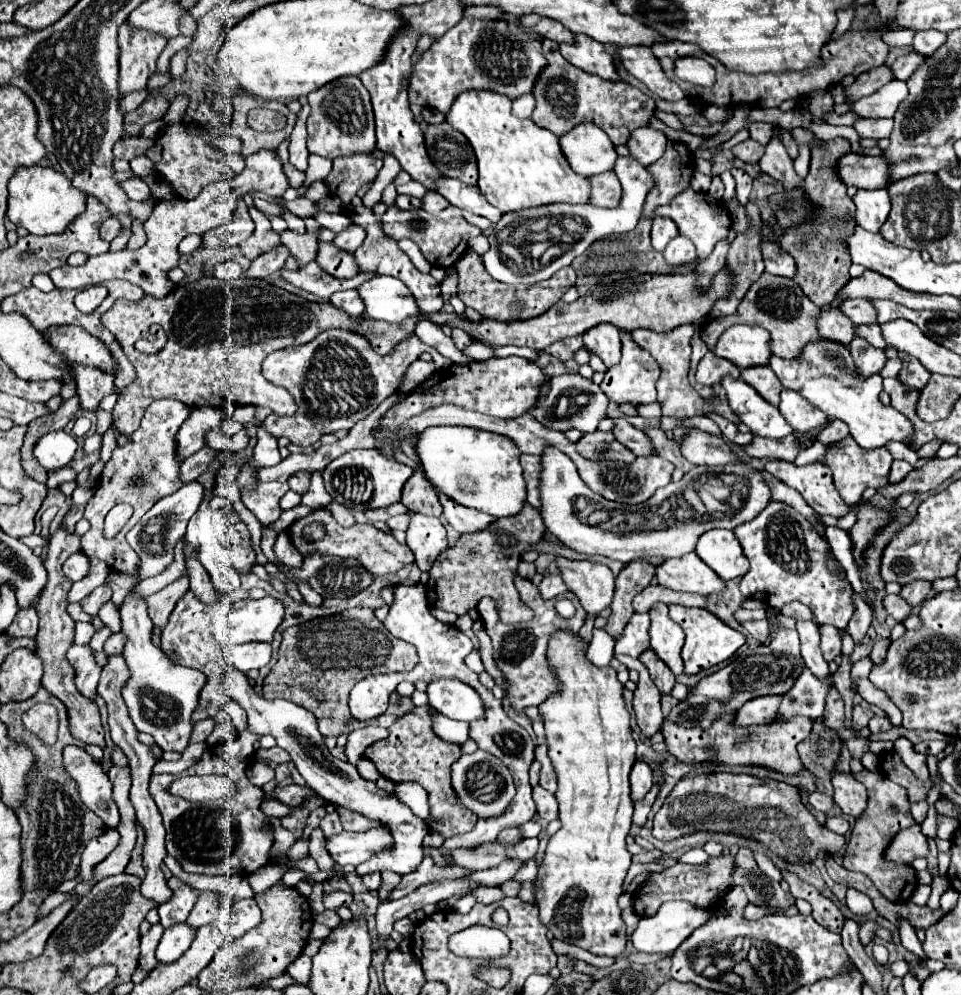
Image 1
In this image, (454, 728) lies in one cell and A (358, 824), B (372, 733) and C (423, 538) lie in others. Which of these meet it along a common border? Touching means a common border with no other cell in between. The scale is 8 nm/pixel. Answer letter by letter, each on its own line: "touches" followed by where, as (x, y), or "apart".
A: apart
B: apart
C: apart

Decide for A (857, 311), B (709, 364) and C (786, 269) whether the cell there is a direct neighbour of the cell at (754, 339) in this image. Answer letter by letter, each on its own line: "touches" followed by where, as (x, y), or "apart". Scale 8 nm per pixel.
A: apart
B: touches (727, 359)
C: apart

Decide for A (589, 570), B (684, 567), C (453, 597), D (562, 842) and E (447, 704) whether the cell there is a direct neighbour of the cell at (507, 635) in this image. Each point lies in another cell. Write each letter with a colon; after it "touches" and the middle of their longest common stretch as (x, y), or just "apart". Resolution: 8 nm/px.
A: touches (581, 608)
B: apart
C: touches (520, 599)
D: touches (552, 666)
E: apart

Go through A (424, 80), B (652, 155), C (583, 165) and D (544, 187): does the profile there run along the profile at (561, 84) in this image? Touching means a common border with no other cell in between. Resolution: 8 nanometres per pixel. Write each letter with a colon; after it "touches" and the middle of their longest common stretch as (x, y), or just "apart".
A: touches (542, 68)
B: touches (632, 132)
C: touches (596, 125)
D: touches (544, 128)

